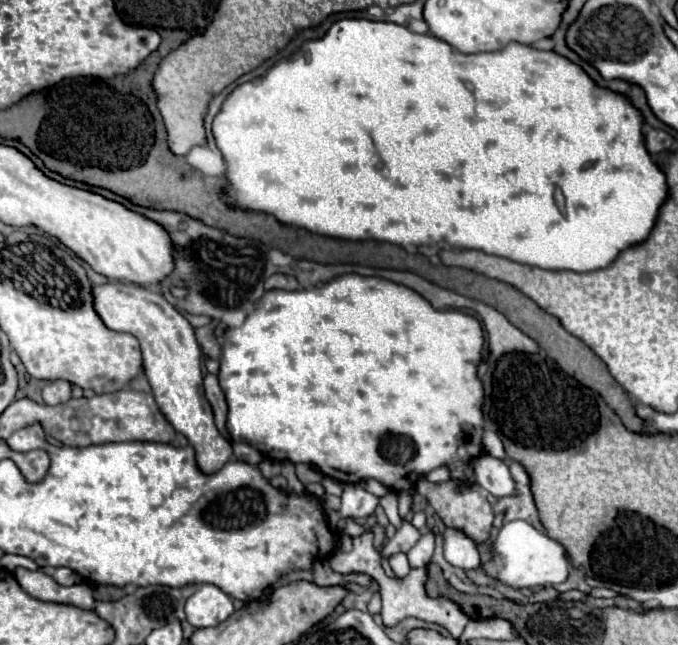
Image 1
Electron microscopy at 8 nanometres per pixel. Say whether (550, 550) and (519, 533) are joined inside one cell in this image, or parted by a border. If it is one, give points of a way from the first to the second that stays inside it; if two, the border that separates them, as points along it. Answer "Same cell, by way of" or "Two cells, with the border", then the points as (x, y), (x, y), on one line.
Same cell, by way of (531, 549)

